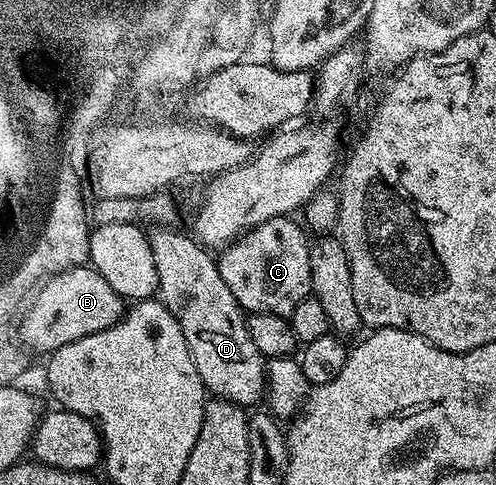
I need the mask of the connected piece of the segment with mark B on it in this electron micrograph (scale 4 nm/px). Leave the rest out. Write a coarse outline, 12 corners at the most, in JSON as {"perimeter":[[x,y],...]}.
{"perimeter":[[92,266],[39,287],[18,334],[54,352],[110,329],[123,297]]}

